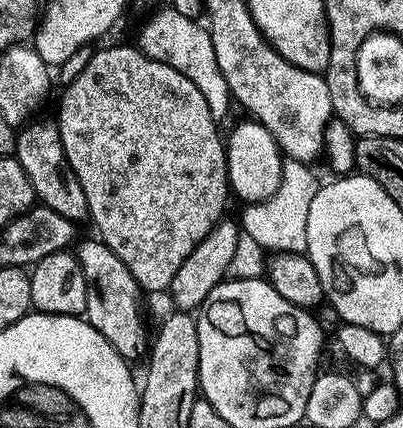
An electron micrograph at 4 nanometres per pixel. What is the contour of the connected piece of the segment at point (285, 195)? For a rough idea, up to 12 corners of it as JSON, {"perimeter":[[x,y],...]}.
{"perimeter":[[282,160],[272,197],[243,206],[240,227],[267,252],[303,254],[313,166]]}

